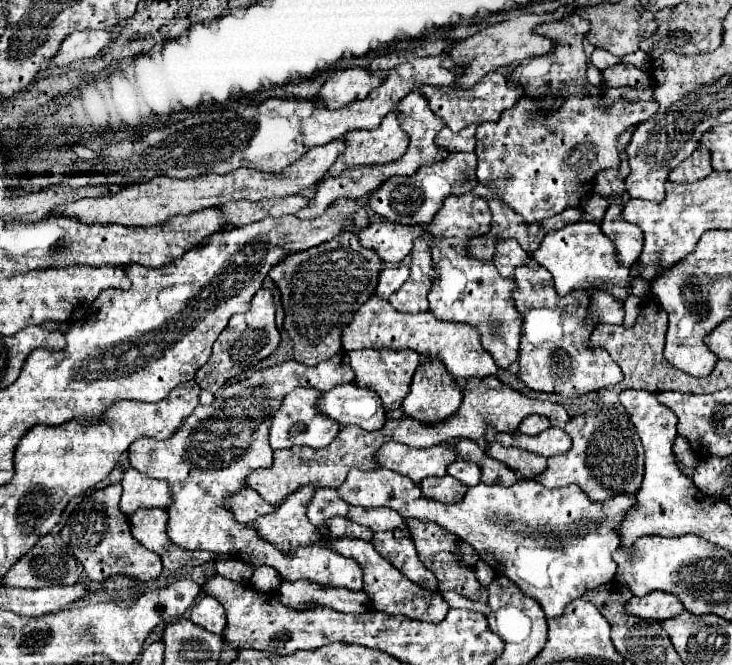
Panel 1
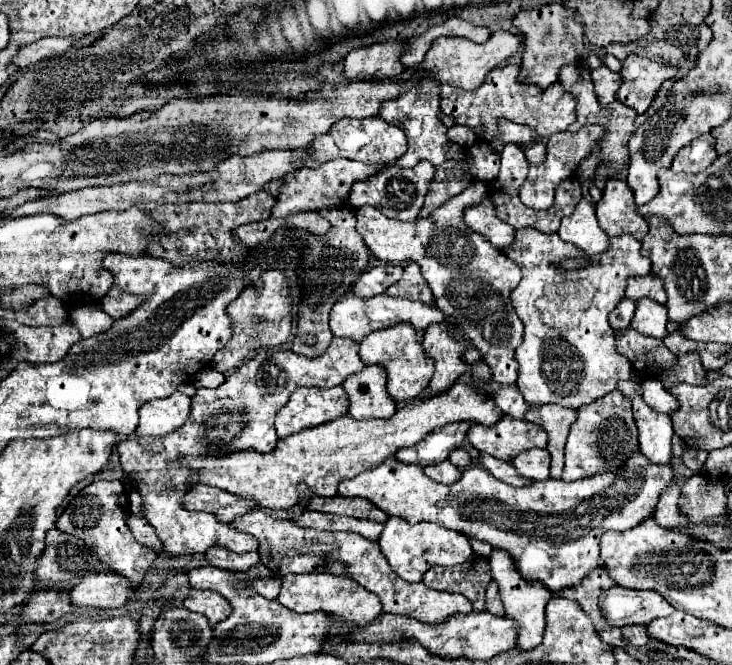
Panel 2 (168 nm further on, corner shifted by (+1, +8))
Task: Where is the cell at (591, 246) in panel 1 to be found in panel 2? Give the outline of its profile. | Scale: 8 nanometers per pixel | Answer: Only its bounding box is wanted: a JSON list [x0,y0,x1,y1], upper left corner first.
[558,200,610,272]

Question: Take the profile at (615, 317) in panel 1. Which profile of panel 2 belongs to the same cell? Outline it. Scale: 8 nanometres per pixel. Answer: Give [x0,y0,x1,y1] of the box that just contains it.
[624,274,666,304]

